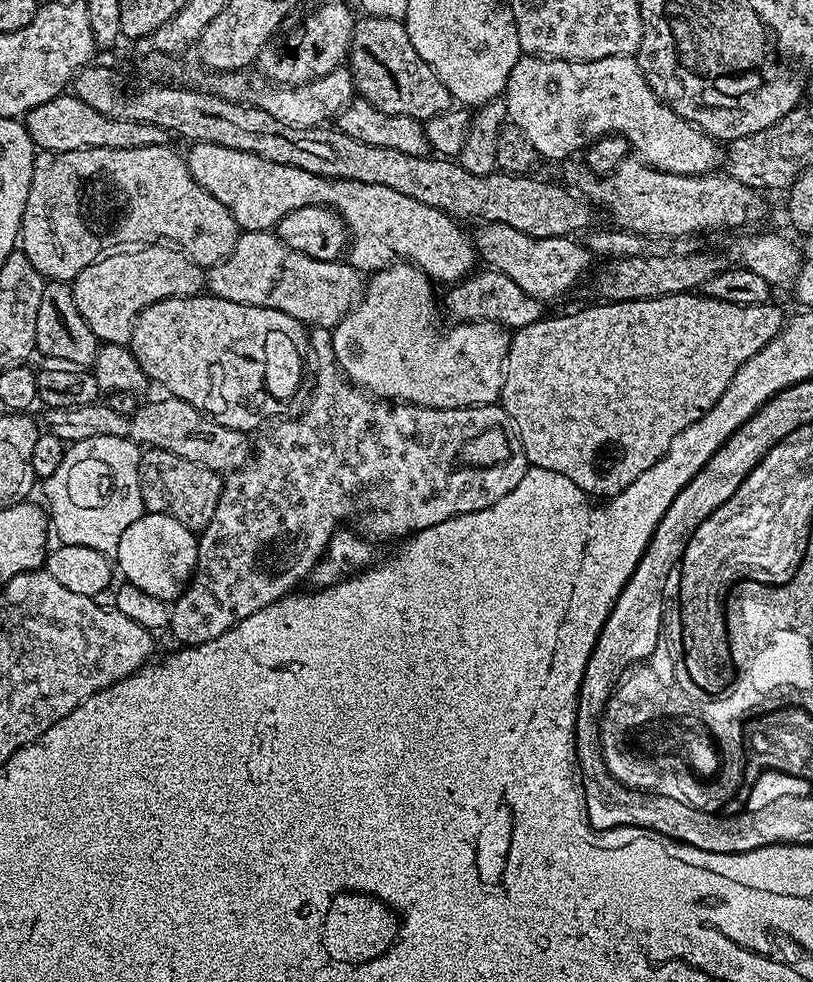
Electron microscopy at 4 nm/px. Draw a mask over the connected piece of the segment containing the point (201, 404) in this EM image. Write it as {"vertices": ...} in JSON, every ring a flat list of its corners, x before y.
{"vertices":[[201,294,198,296,187,296,186,298,166,298,162,302,154,302,154,306,146,306,138,314,138,318,132,326,132,339,130,347,138,366,149,378,153,385,161,384,163,390,169,396,177,396,180,400,190,402,200,412,204,412,208,417,217,420,222,426,233,428,236,431,251,433,251,428,256,428,267,416,281,415,280,407,288,404,296,396,296,391,300,388,300,383,304,380,304,360,306,364,306,353,309,351,308,338,310,332,305,325,301,324,290,314,282,310,273,308,263,308,262,306,242,306,242,302,230,302,226,298,218,298,211,294]]}

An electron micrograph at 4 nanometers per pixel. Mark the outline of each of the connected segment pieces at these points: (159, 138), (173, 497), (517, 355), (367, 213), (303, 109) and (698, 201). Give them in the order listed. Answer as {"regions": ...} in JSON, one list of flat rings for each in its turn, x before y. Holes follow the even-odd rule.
{"regions":[[[61,94,50,98,42,106,30,110,26,117,26,127,33,144,41,152,69,152,83,148,110,148,128,150,138,146,158,146,168,144,170,134,146,122,130,122,118,118,106,118,98,114,94,106,86,106,75,94]],[[149,447,141,455,140,489,145,513,170,515,195,534,203,532,210,518,214,518,214,510,218,506,223,485,221,473,187,461,169,450]],[[695,291,679,292,669,296,651,296,645,300,613,300,611,302,595,302,581,312,572,312,569,316,552,316,542,318,525,328,517,328,511,333,512,341,508,347,508,357,504,363,504,381,500,391,499,405,510,414,520,439,519,451,526,454,529,465,542,470,554,470,554,474,566,474,574,486,587,492,589,497,611,498,626,490,638,474,650,470,666,450,670,450,670,442,686,430,694,422,698,422,712,409,714,402,726,394,726,386,738,374,738,370,758,350,766,350,766,345,772,341,786,323,786,315,776,302,755,304,754,306,738,306,734,302,722,302]],[[214,142,193,143,189,148,192,149,186,152,186,159,194,182,198,182,202,190,214,194,214,198,230,210,234,222,243,231,275,229,276,223,290,214,290,210,318,204,322,208,334,209,344,220,350,237,346,263,361,274,375,274,397,262,410,262,431,281,441,280,444,286,451,286,477,267,478,257,472,237,459,228,461,225,453,217,434,206,426,206,426,202,398,194,398,190,390,190,390,186,331,180,310,174,310,170,298,170,298,166,282,166,258,154,232,150,230,146]],[[344,66,305,84,268,86,272,88,256,88,255,82,247,76,248,74,247,71,241,70,213,75,211,77,213,79,212,84,210,84,211,91,221,96,223,100,251,101,255,107,266,110,274,118,285,120,285,122,295,128,318,128,327,125,329,121,339,116,340,111,354,98,352,74],[251,96,252,100,250,99]],[[640,158,623,160,614,171,603,177,602,184,604,188,598,189,596,196,604,203,605,210,612,215,613,222,611,223,617,229,624,229,636,235,677,238,676,236,688,236,691,232,706,232,710,228,740,228,743,224,758,219,760,211,764,208,763,202,760,201,761,193,757,189,738,182,733,176,670,174,651,168]]]}

